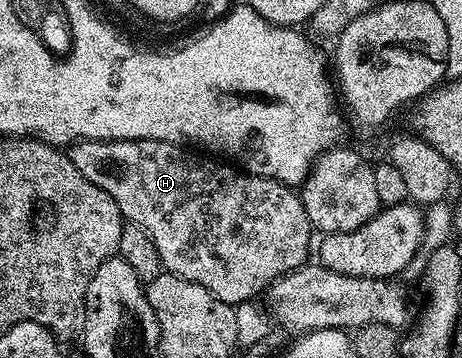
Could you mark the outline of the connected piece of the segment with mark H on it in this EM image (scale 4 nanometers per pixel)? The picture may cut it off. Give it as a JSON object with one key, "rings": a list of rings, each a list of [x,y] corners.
{"rings":[[[150,139],[141,141],[77,141],[67,150],[67,155],[74,163],[74,167],[78,167],[78,171],[82,171],[82,175],[86,175],[86,179],[90,179],[90,183],[94,183],[94,187],[106,191],[106,195],[110,195],[110,199],[114,199],[114,203],[118,203],[120,214],[124,216],[125,222],[142,227],[152,236],[154,247],[158,247],[158,255],[167,272],[206,287],[206,291],[210,291],[228,305],[235,307],[259,298],[259,293],[261,296],[279,277],[284,277],[287,273],[292,273],[309,264],[308,252],[311,249],[313,252],[314,249],[314,241],[312,245],[314,230],[306,215],[306,207],[301,203],[299,192],[295,188],[283,185],[281,181],[275,181],[273,177],[259,177],[253,173],[243,172],[223,160],[201,155],[174,141],[151,141]]]}

